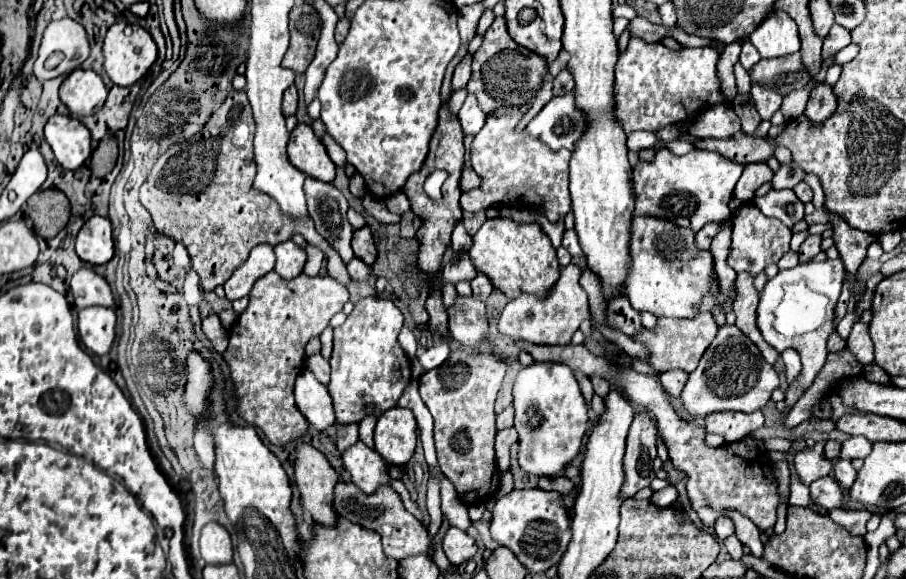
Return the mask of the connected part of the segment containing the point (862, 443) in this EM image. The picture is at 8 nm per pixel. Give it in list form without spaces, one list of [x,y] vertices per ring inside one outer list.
[[[851,436],[841,444],[839,458],[865,458],[871,452],[871,442],[863,436]]]

